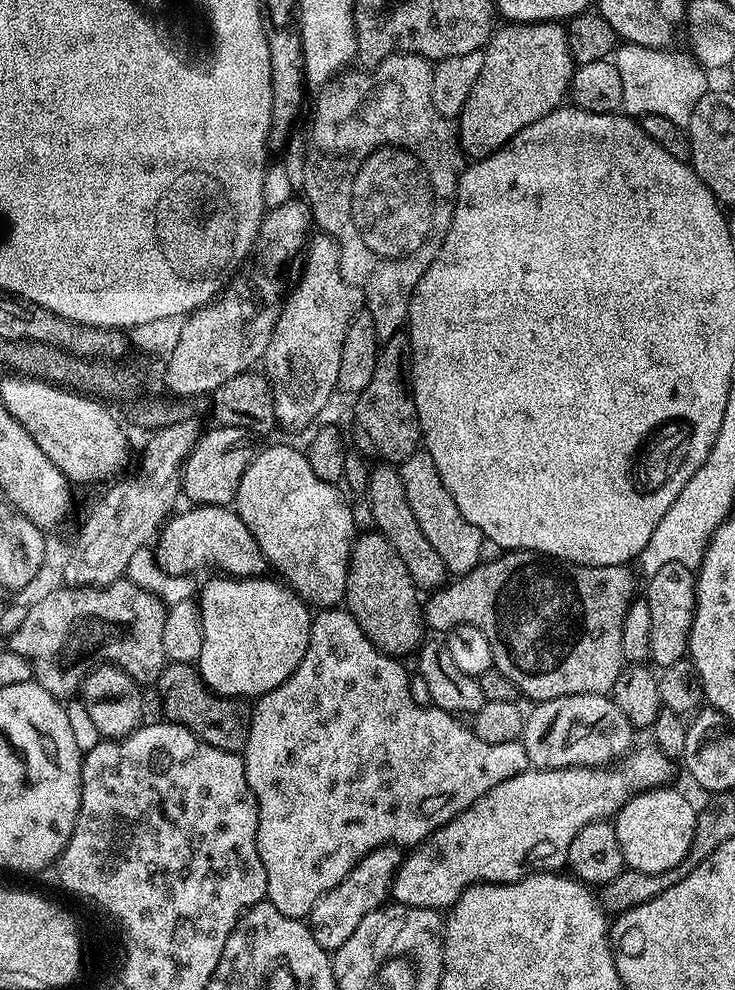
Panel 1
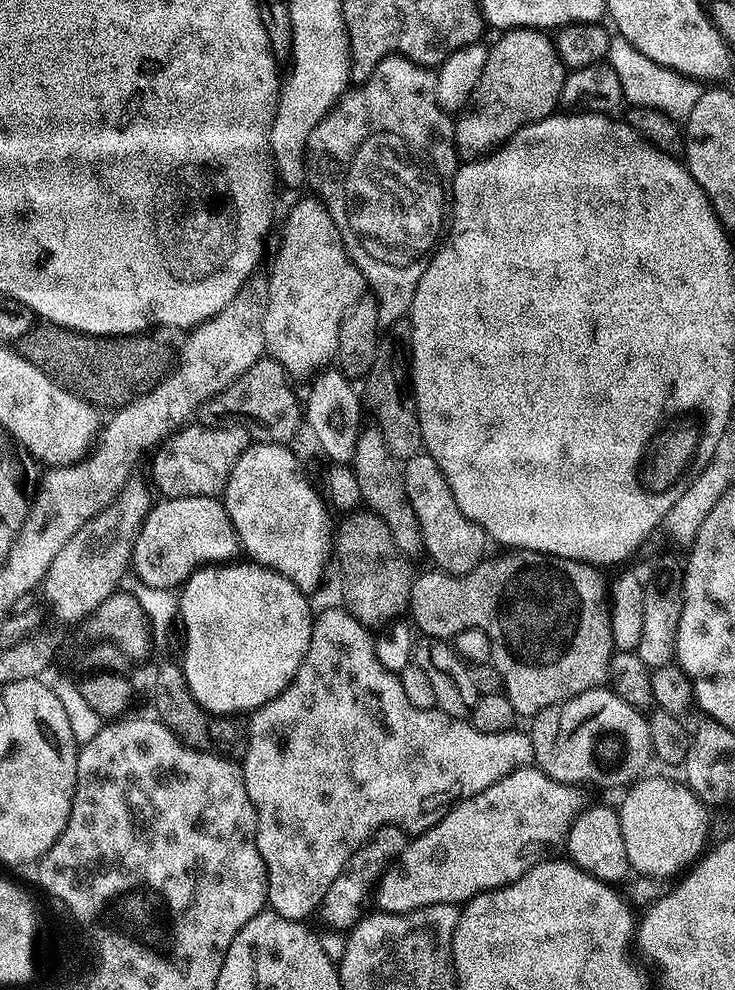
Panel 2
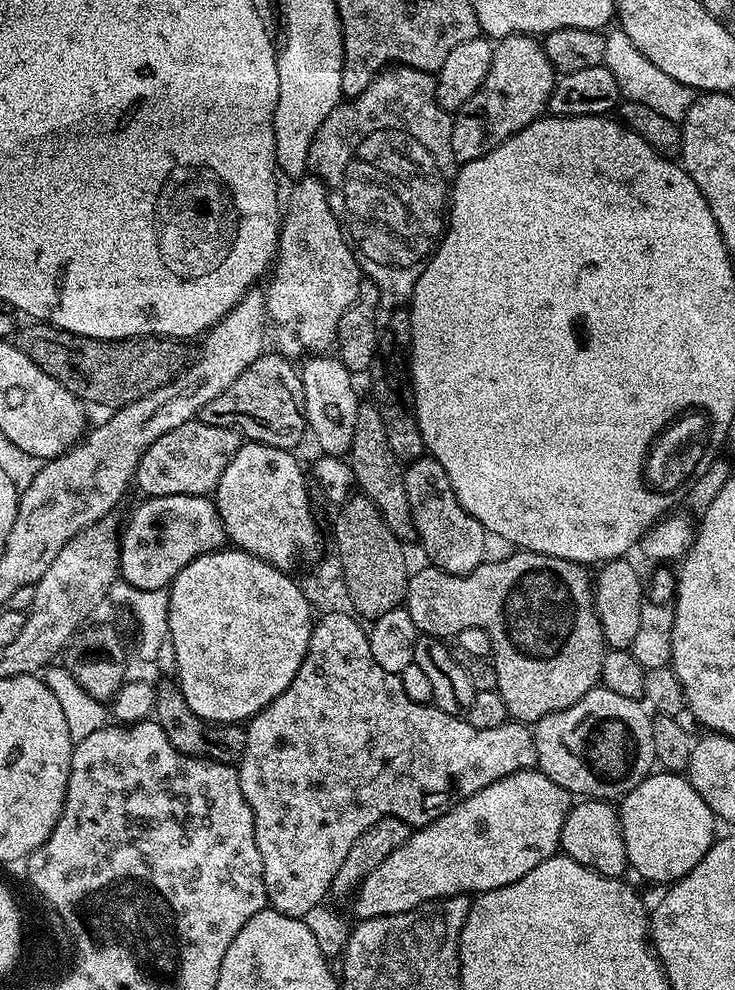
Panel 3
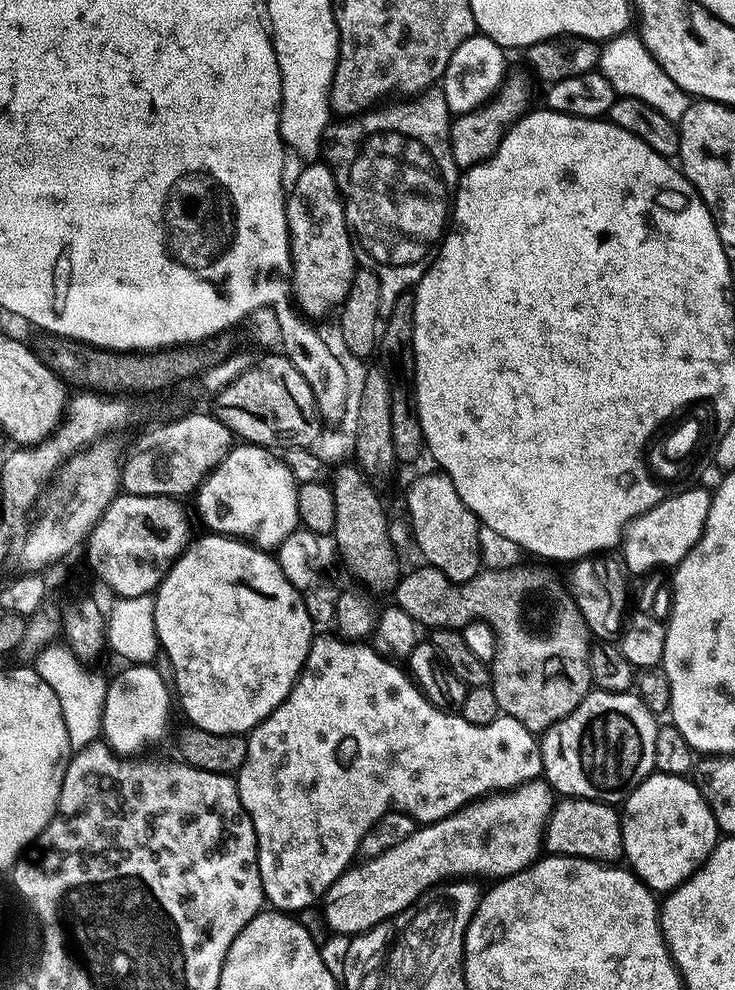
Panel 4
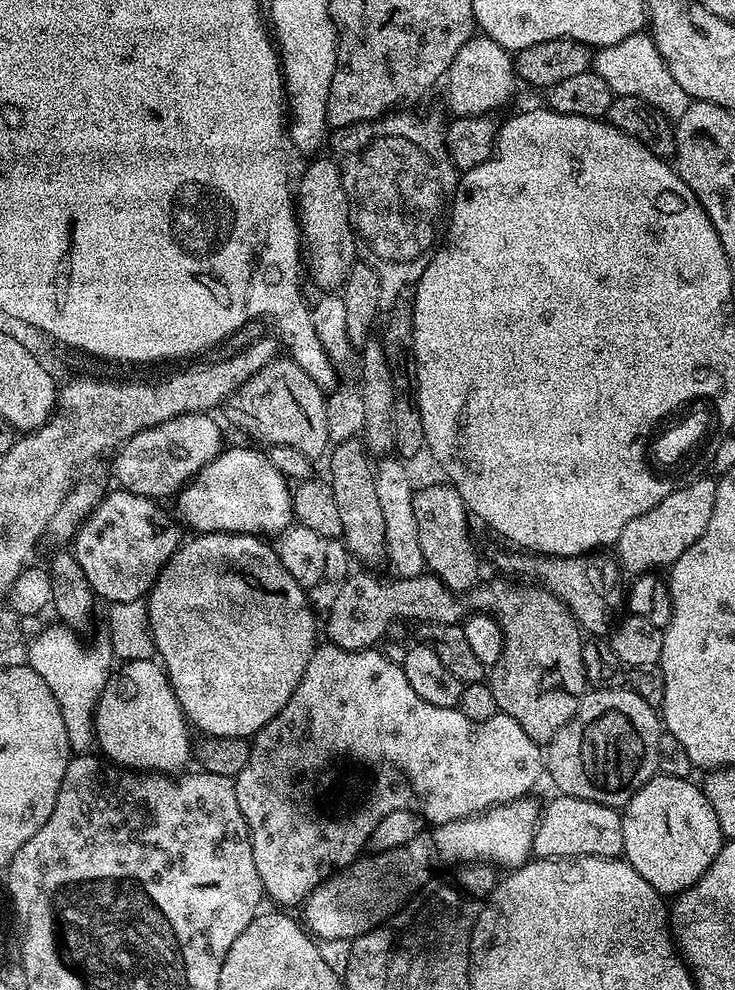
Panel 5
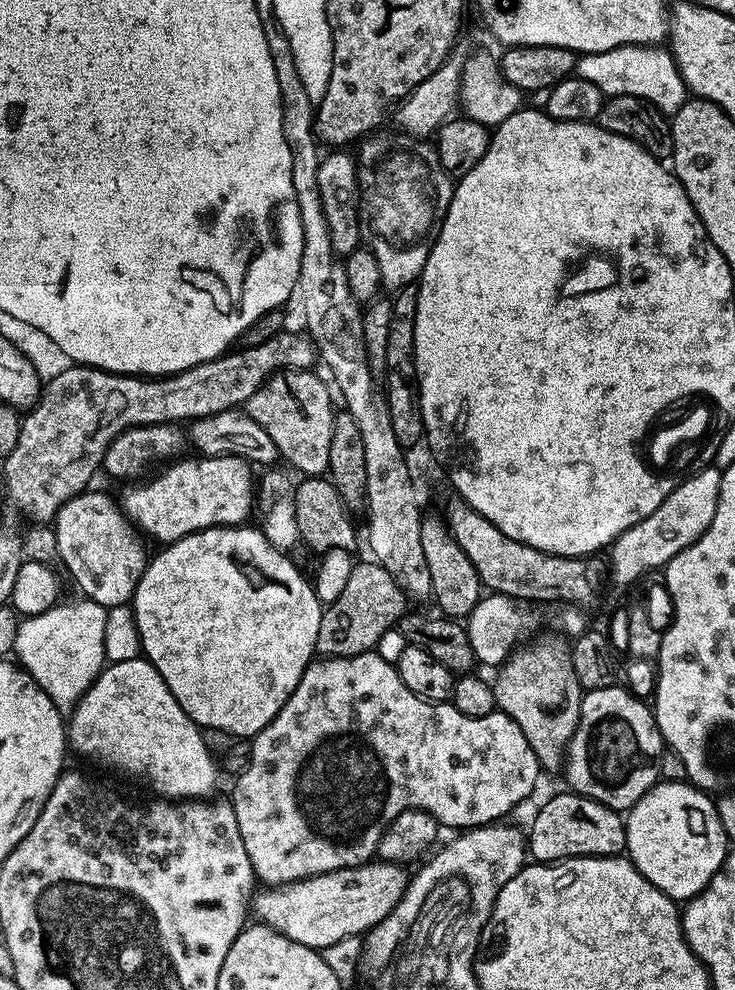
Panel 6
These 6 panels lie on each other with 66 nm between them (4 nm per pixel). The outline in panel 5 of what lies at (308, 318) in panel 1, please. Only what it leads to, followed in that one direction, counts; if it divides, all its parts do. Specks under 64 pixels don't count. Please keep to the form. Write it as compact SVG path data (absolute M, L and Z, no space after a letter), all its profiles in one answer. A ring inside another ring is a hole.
M335 159L316 160L304 172L304 178L298 188L298 227L302 233L303 243L306 245L306 272L312 275L312 280L320 290L343 289L347 275L350 274L352 264L358 260L358 245L356 234L352 231L350 206L348 195L342 186L340 166Z

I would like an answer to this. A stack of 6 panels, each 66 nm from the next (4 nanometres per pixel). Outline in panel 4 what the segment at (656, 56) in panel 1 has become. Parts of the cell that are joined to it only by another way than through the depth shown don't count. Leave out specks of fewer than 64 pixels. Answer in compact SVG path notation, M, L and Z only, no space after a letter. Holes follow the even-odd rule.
M621 34L607 41L600 49L598 71L608 79L610 86L614 86L617 96L642 98L646 106L654 106L658 114L666 114L666 118L671 120L678 122L692 104L693 97L684 92L682 86L678 86L678 82L674 82L674 78L662 70L662 66L658 66L639 35Z

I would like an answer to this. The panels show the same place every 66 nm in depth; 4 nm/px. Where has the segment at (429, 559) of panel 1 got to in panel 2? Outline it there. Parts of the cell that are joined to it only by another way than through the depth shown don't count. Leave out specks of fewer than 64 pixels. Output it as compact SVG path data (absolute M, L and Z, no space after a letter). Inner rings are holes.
M369 426L361 431L350 466L356 471L358 487L362 490L367 511L382 518L382 522L386 522L386 527L390 529L390 538L394 538L394 546L398 546L401 554L409 558L423 557L425 550L422 530L418 526L414 506L410 506L410 498L406 498L403 463L397 460L396 455L386 446L386 438L382 438L379 429Z

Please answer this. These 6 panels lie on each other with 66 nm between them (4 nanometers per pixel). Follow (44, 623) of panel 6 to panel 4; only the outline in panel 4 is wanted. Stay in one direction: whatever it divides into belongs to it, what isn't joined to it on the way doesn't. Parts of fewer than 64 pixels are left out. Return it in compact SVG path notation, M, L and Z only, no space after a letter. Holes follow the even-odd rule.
M60 642L49 644L35 657L34 667L42 682L46 682L46 686L50 686L50 690L54 690L54 695L58 697L58 706L62 706L62 722L66 722L66 738L70 738L70 746L74 750L85 748L101 739L108 680L92 674L92 670L81 664L80 659Z

